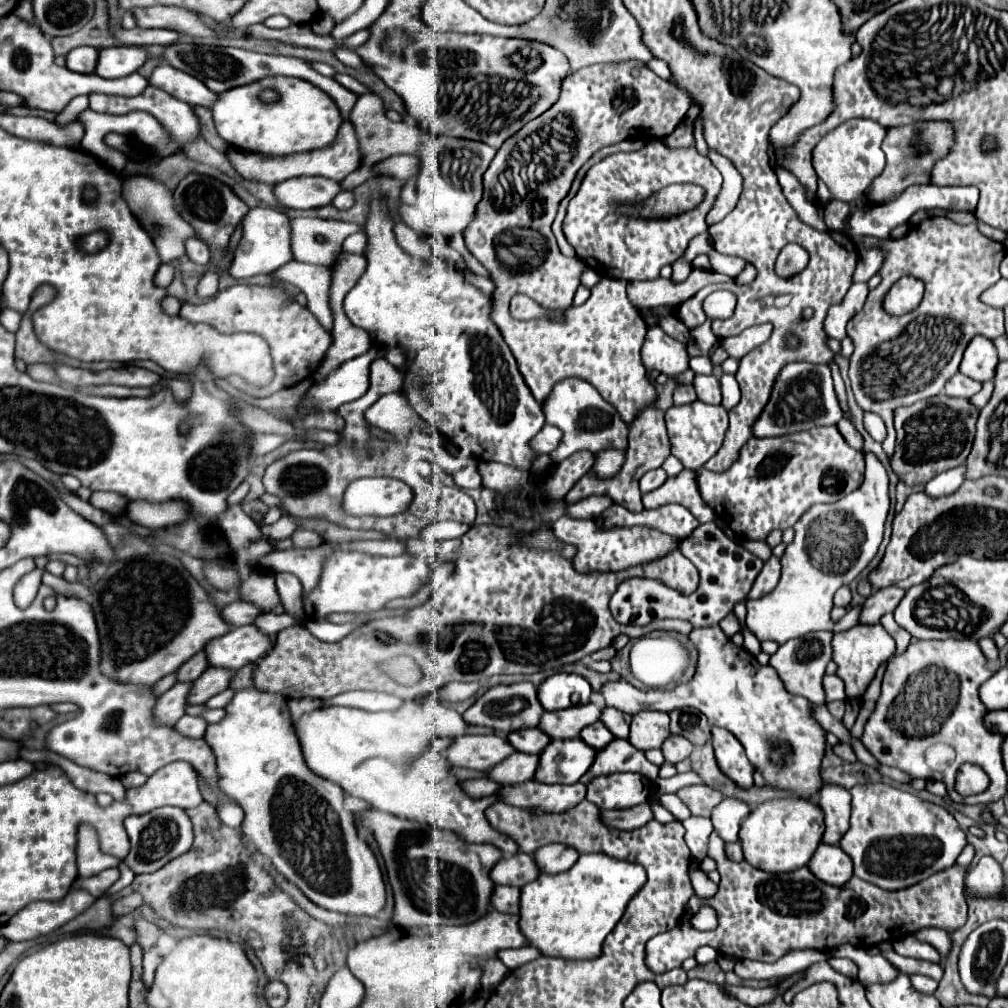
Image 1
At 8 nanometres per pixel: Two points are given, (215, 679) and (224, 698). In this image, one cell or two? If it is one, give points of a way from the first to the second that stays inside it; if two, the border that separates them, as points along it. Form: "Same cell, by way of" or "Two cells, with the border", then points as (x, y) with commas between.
Two cells, with the border (205, 704), (210, 697), (230, 688)

